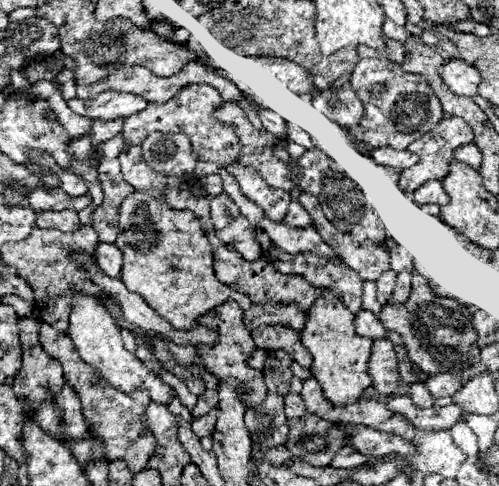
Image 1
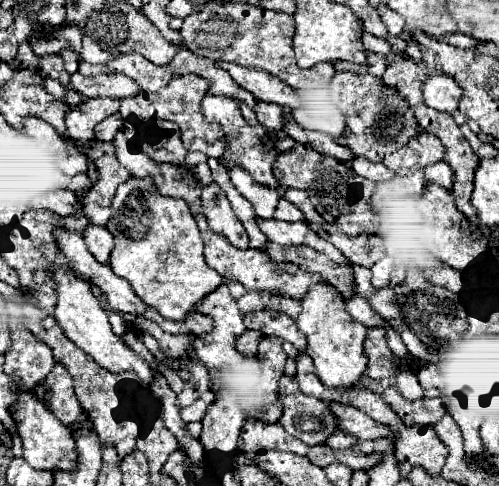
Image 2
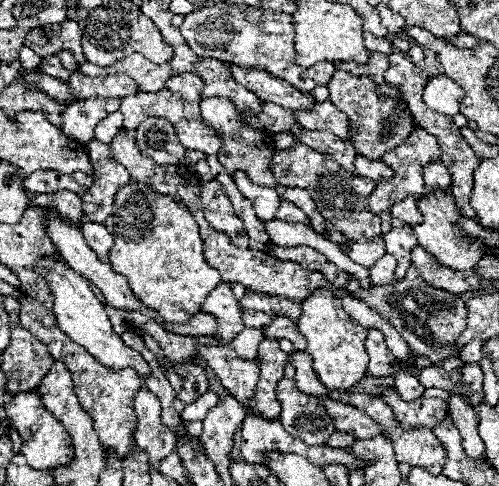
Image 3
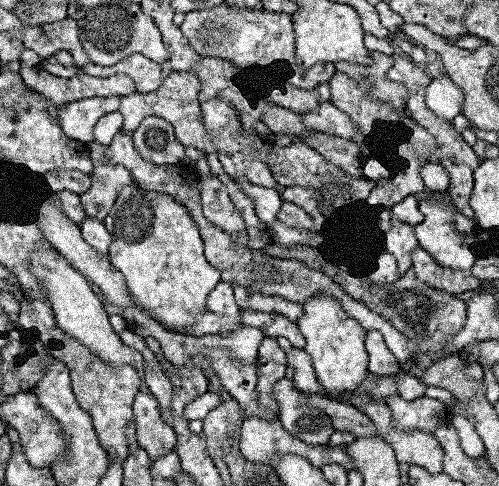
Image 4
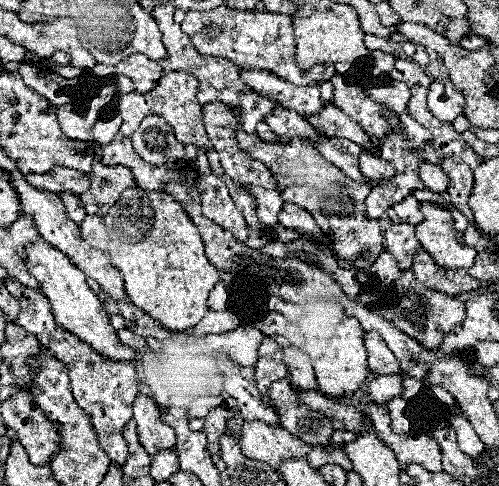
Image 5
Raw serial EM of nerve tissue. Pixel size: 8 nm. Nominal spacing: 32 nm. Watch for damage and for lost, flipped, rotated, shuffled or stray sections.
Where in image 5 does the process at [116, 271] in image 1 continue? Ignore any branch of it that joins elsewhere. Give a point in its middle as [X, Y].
[93, 231]

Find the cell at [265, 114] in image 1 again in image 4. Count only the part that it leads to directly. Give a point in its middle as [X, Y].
[280, 121]

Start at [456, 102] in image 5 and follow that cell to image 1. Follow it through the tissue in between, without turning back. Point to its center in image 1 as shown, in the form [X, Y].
[461, 78]

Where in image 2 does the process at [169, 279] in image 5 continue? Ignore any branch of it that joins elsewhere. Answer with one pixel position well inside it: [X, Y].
[157, 248]

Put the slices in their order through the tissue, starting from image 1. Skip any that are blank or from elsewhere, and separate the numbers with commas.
1, 2, 3, 4, 5

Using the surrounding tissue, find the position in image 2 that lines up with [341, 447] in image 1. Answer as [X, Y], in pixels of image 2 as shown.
[336, 428]

